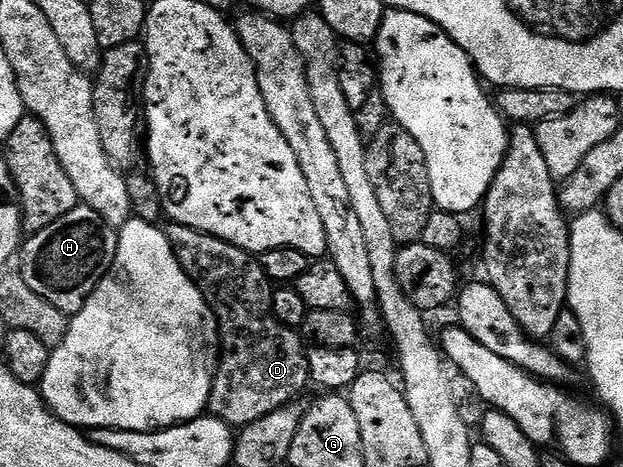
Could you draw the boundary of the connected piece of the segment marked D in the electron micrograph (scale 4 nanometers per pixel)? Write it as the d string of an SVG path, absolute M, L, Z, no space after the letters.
M168 222L165 230L167 240L171 243L181 269L195 282L197 289L201 289L201 293L207 298L207 304L211 306L211 311L219 323L219 342L222 350L240 351L243 354L220 354L219 361L215 365L207 411L214 418L225 421L233 429L242 429L253 421L273 413L273 409L281 409L286 403L296 402L302 396L299 394L309 387L308 348L305 346L302 334L296 328L286 327L281 325L281 321L277 321L271 300L273 284L261 269L258 258L252 252L242 251L237 245L226 243L223 239L206 235L180 223Z

